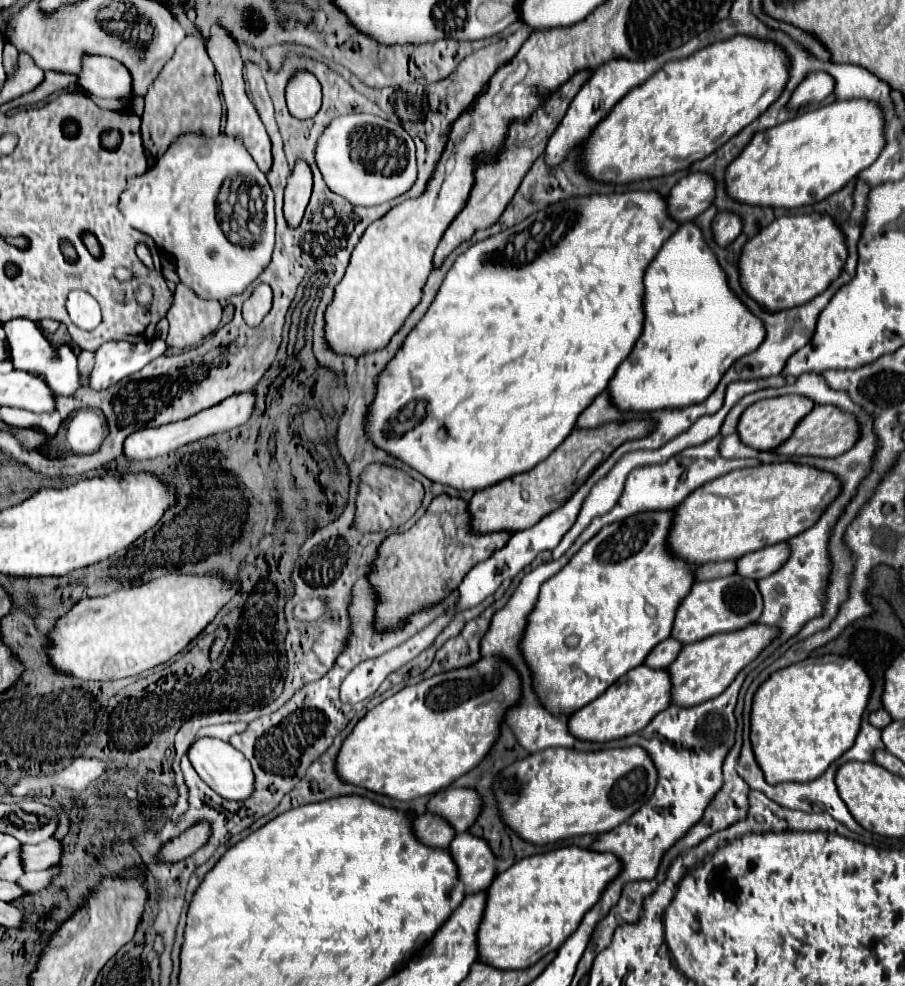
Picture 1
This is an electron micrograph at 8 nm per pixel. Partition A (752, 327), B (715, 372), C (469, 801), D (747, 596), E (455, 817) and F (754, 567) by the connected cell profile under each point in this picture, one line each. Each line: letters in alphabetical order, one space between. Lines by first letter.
A B
C E
D
F

